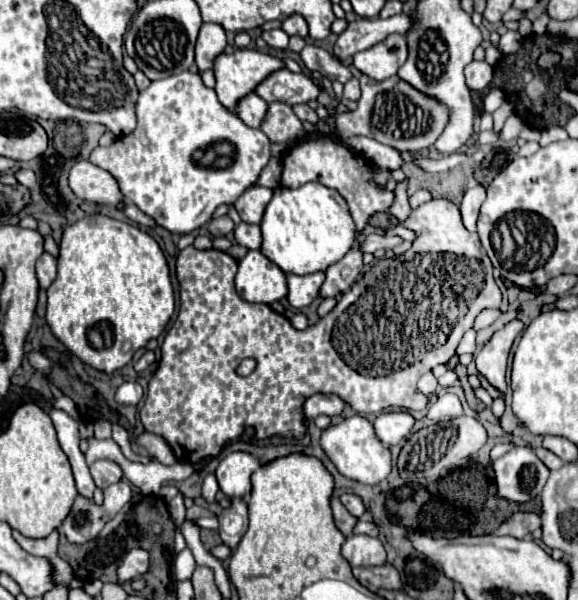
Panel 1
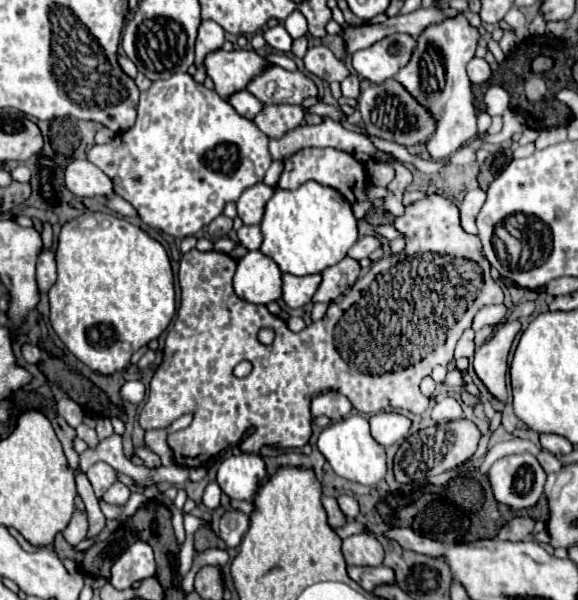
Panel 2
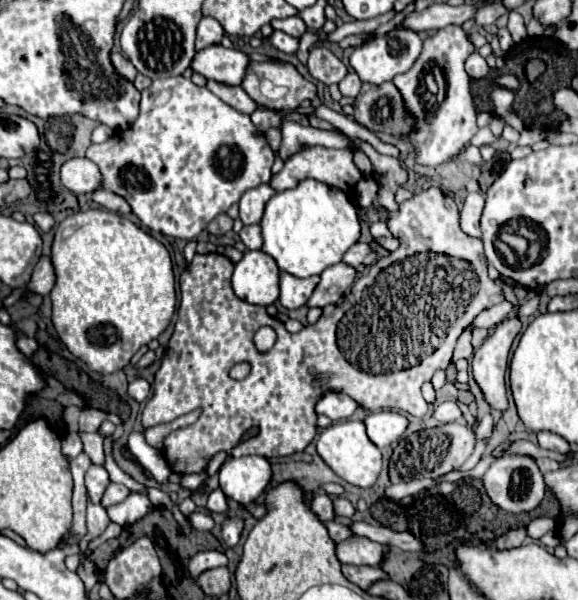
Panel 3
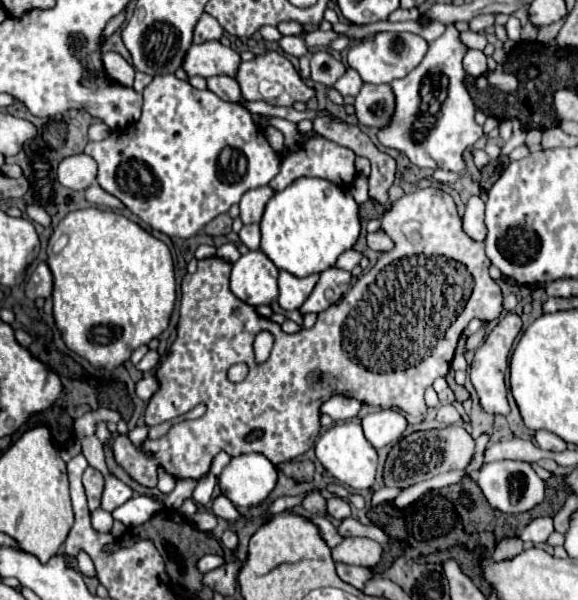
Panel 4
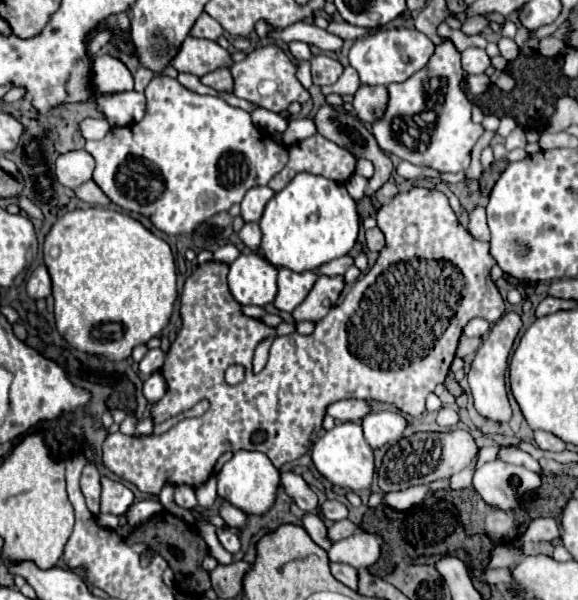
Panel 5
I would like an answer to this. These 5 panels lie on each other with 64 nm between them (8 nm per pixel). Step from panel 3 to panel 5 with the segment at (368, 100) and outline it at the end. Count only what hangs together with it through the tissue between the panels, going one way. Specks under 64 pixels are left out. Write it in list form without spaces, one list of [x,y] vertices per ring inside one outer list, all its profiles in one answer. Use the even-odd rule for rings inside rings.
[[[360,86],[354,96],[354,112],[364,124],[374,124],[384,116],[388,106],[386,86]]]

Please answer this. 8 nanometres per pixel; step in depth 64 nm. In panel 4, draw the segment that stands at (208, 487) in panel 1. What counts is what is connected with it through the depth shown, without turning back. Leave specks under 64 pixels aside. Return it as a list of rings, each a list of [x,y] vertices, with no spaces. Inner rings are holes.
[[[222,494],[212,500],[212,512],[214,512],[216,516],[228,520],[228,522],[236,522],[236,520],[240,518],[238,510],[234,508],[234,504],[232,504],[226,496],[222,496]]]

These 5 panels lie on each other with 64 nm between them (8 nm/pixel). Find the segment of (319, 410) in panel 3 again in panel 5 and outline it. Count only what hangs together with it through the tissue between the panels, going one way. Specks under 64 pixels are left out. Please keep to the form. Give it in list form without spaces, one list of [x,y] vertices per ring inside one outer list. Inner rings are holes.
[[[338,400],[338,402],[332,402],[326,412],[334,418],[334,420],[340,420],[340,422],[356,422],[356,420],[362,420],[370,410],[370,406],[364,402],[364,400]]]

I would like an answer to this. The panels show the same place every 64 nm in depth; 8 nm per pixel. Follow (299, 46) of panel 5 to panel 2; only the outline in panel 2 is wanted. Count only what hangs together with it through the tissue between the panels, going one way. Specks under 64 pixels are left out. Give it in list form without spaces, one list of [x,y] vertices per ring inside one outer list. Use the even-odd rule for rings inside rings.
[[[278,24],[274,28],[268,28],[268,32],[264,32],[264,38],[266,38],[268,46],[272,46],[274,50],[290,52],[290,48],[292,48],[292,38],[282,24]]]

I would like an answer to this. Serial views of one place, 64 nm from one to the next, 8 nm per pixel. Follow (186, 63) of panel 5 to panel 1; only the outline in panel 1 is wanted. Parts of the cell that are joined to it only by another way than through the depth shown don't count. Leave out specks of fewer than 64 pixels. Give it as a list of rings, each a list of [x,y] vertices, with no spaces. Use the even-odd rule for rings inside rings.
[[[236,48],[236,52],[230,56],[220,54],[214,60],[218,100],[224,104],[224,108],[236,114],[238,100],[254,92],[264,78],[284,66],[286,64],[280,58],[258,52],[254,48]]]

